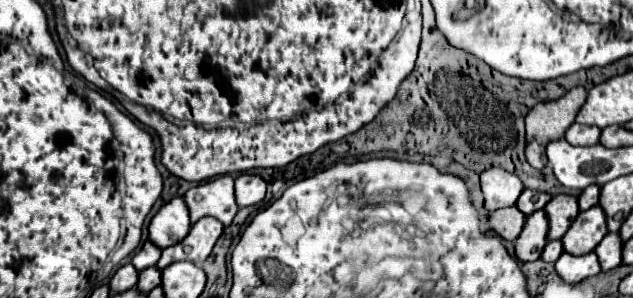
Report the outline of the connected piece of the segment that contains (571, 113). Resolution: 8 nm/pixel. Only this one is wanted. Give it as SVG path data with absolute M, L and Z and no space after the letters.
M574 87L560 101L538 103L526 115L526 159L532 167L546 167L544 147L548 139L564 137L564 131L574 123L578 109L586 101L586 89Z

